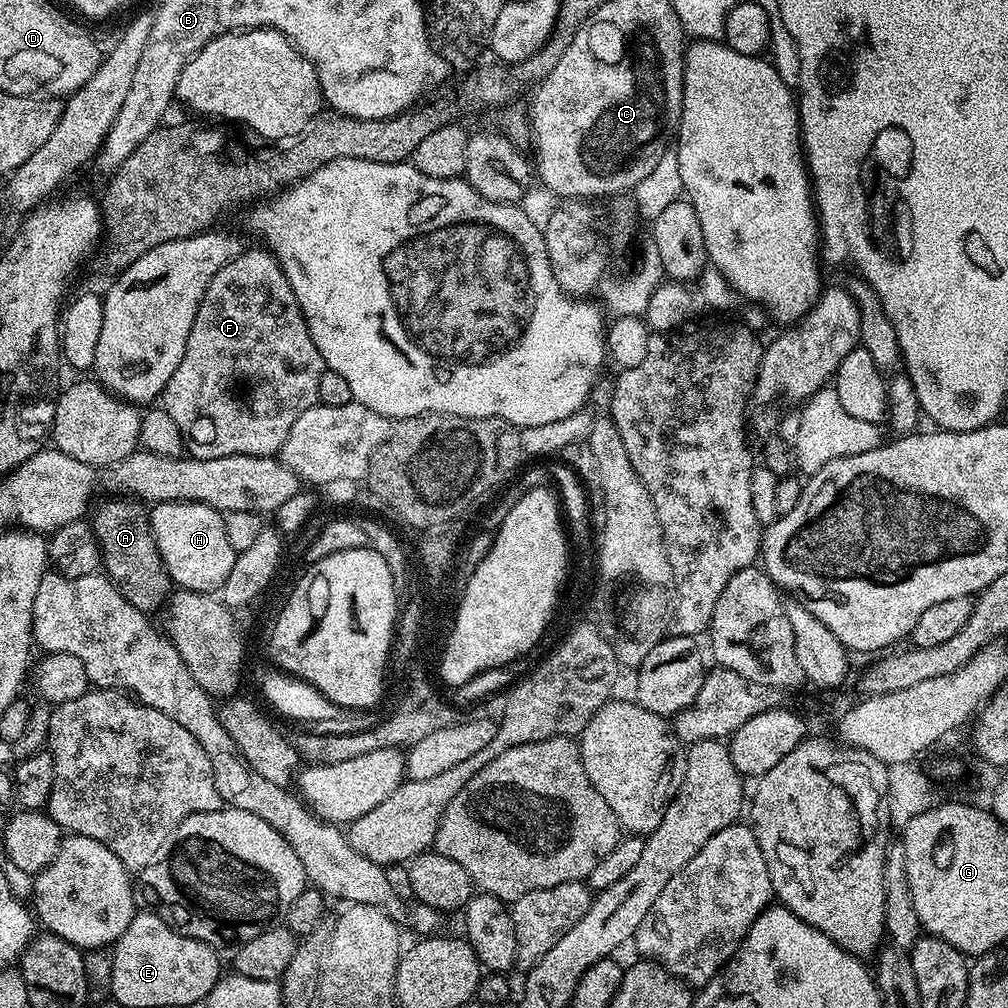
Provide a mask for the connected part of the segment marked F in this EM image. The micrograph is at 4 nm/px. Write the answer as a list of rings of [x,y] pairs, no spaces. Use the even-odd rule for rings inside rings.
[[[249,247],[238,258],[227,260],[210,278],[206,294],[198,306],[190,338],[186,338],[186,354],[178,362],[170,382],[162,393],[162,406],[174,418],[174,426],[182,434],[189,457],[226,458],[227,456],[275,457],[290,434],[290,426],[306,410],[318,403],[318,382],[324,373],[324,359],[310,338],[298,298],[286,282],[286,274],[271,252],[263,247]]]

